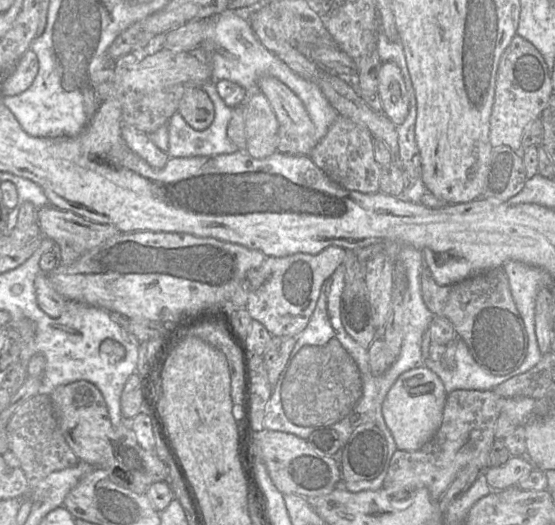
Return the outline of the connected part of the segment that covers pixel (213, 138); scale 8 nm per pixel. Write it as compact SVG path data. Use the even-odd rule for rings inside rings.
M209 80L202 86L202 88L208 94L214 104L214 120L207 129L197 131L189 126L179 113L172 115L167 122L169 133L169 146L167 154L170 158L213 156L231 154L238 151L237 146L231 142L227 136L227 127L232 116L232 108L227 106L219 96L214 80Z

